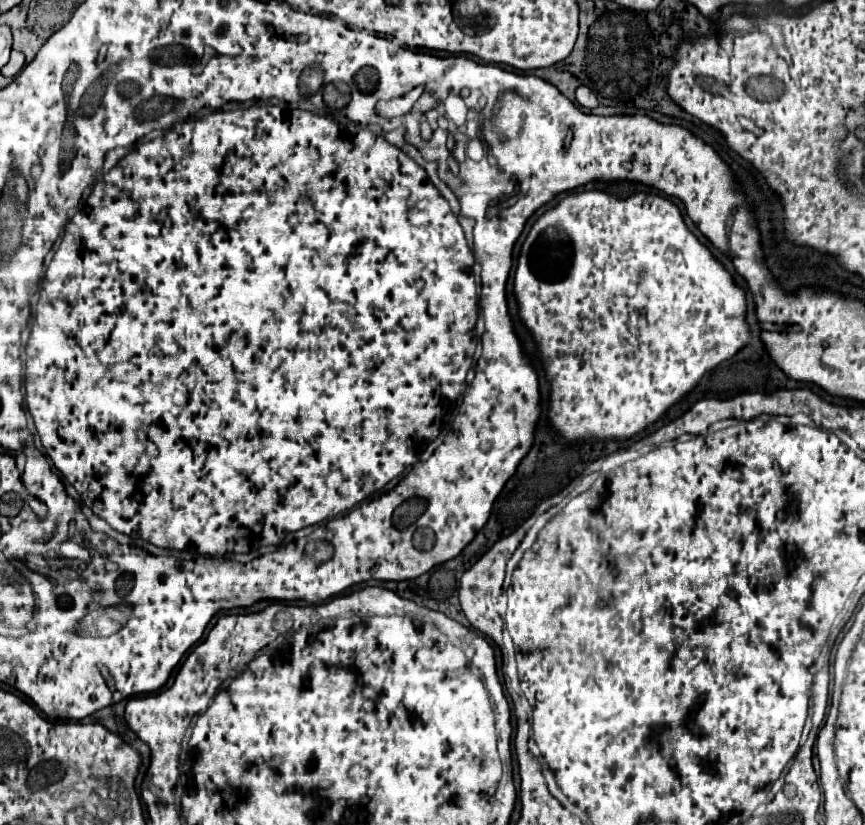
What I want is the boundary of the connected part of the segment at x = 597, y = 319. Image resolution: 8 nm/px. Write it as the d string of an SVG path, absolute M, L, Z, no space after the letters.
M582 192L566 196L556 208L548 210L538 222L532 226L528 238L522 244L518 268L514 276L514 292L518 296L518 314L522 322L532 332L538 352L546 370L546 378L552 386L550 400L550 426L554 432L564 436L566 440L578 440L586 436L594 438L630 438L642 432L646 426L656 422L670 406L674 406L682 396L712 368L720 362L732 358L748 340L748 326L744 320L746 314L746 298L744 290L738 288L732 276L724 270L720 262L716 262L706 246L698 242L698 238L684 226L680 210L658 194L636 192L634 196L620 198L610 192Z

